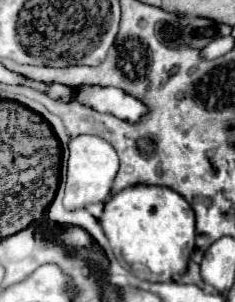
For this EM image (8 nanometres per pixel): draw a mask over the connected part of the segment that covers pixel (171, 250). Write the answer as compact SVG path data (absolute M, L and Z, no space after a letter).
M129 186L105 202L99 218L117 258L141 280L165 282L185 272L187 258L195 248L195 214L175 190L165 186Z

